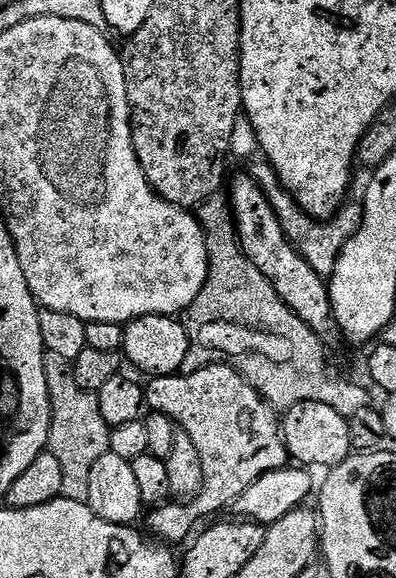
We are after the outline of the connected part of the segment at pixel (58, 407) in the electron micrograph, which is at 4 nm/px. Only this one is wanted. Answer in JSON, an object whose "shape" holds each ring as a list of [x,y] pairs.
{"shape":[[[44,352],[44,372],[46,373],[46,385],[48,396],[52,402],[52,424],[48,434],[47,450],[58,457],[62,464],[62,496],[70,501],[87,503],[90,493],[90,473],[98,462],[98,457],[109,454],[110,428],[106,421],[102,421],[102,409],[98,409],[98,394],[82,389],[78,381],[74,381],[71,362],[58,353]]]}

